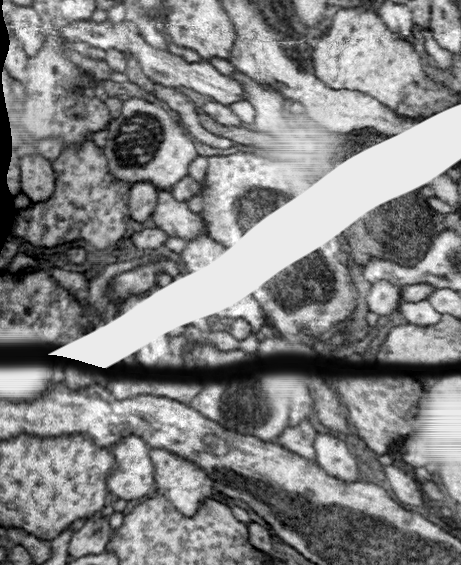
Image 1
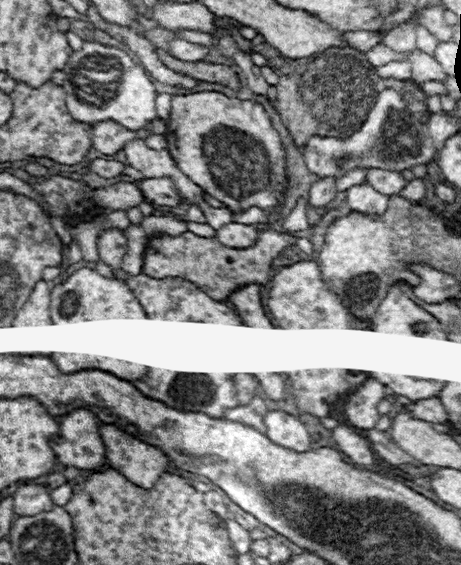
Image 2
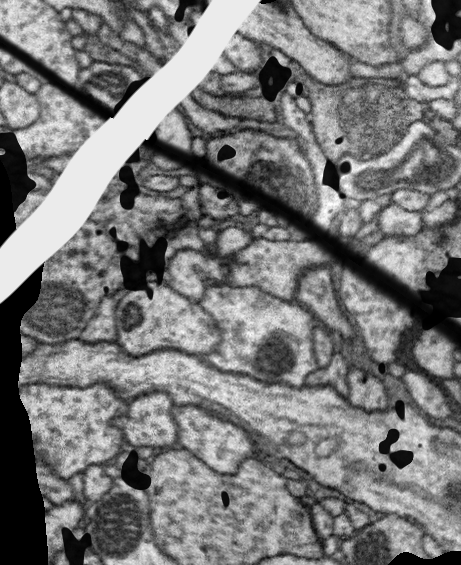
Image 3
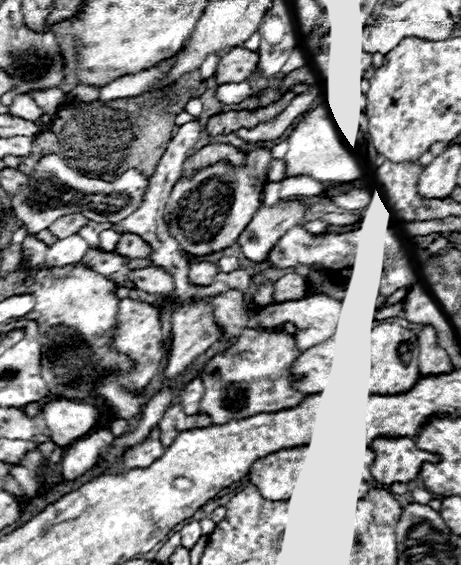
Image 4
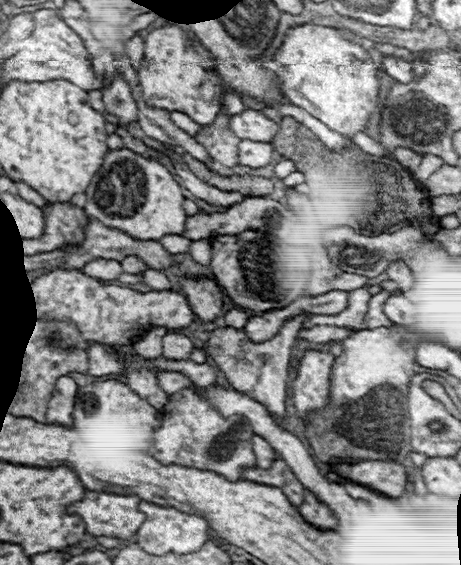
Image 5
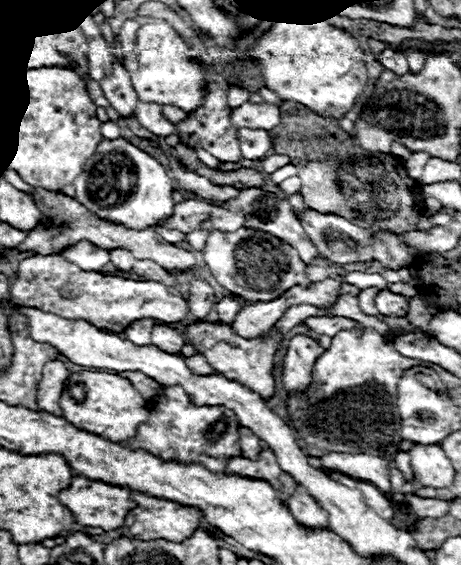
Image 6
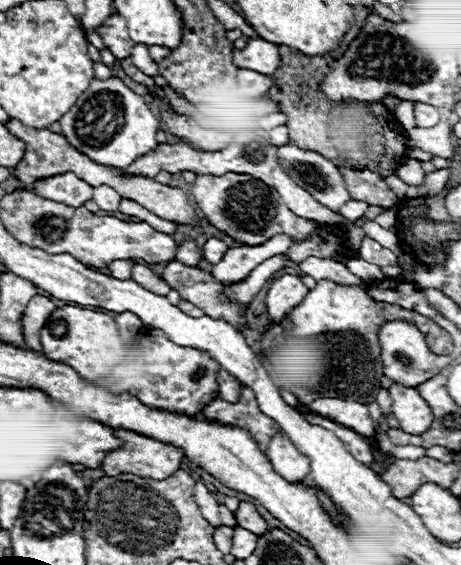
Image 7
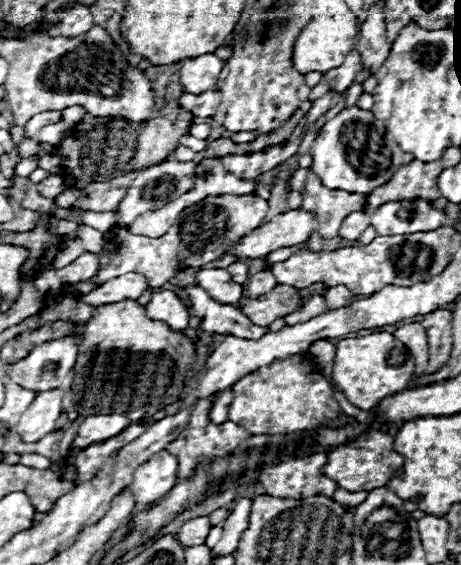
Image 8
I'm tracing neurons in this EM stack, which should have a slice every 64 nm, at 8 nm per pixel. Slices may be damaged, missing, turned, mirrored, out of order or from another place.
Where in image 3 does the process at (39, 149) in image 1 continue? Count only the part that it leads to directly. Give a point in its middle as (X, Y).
(28, 83)

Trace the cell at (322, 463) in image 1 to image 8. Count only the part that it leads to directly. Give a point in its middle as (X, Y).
(152, 480)

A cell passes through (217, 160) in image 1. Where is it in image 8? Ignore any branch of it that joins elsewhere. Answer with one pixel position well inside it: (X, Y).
(200, 232)

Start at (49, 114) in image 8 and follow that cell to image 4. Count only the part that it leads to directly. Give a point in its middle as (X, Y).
(3, 126)

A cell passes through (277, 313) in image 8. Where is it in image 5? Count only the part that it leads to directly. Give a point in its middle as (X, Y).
(260, 371)

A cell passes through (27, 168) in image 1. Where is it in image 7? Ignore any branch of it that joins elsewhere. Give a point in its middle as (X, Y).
(1, 148)

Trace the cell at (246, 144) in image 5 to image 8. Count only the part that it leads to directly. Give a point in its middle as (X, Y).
(204, 105)

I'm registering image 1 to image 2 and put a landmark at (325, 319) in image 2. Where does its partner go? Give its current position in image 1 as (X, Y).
(377, 388)

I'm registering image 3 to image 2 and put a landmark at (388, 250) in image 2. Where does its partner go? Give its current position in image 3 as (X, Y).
(420, 268)

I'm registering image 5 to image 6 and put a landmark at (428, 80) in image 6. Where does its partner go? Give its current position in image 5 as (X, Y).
(434, 88)

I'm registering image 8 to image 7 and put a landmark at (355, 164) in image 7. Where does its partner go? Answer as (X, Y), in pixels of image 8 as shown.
(105, 177)

